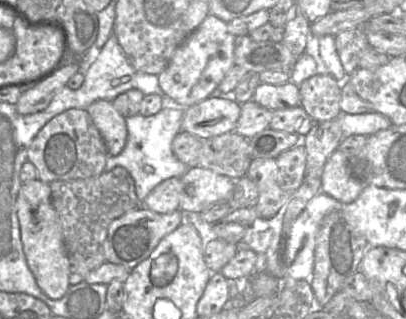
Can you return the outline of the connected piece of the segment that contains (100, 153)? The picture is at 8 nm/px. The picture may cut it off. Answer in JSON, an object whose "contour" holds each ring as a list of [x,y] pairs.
{"contour":[[[72,108],[48,121],[27,149],[27,160],[35,165],[37,179],[45,183],[56,180],[87,179],[100,175],[108,158],[106,144],[85,109]]]}

